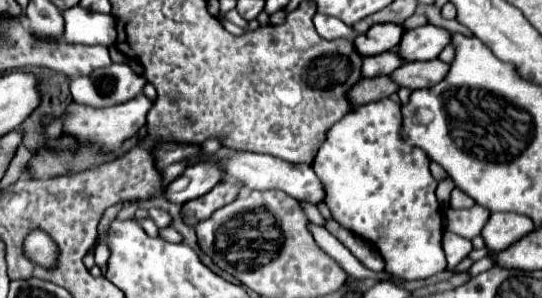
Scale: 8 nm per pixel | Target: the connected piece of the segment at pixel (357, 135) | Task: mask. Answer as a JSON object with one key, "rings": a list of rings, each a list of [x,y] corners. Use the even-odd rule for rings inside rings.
{"rings":[[[384,98],[380,102],[364,104],[344,114],[326,134],[324,144],[318,148],[312,168],[326,192],[324,202],[332,218],[346,230],[370,242],[386,262],[386,272],[398,280],[422,280],[446,270],[442,252],[442,206],[436,200],[438,182],[430,174],[430,160],[424,150],[408,144],[402,136],[402,110],[400,102]]]}

